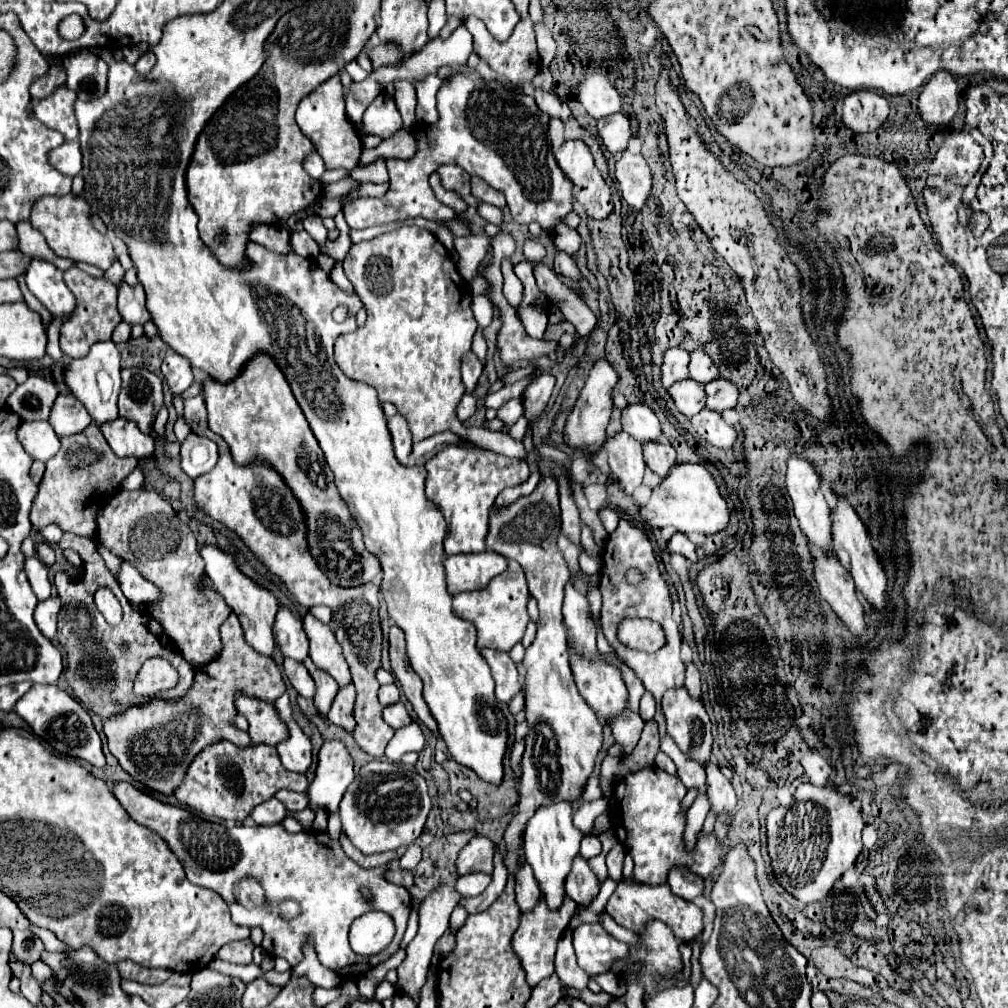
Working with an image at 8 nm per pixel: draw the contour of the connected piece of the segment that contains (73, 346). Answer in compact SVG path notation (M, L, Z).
M69 268L63 272L65 274L65 284L77 298L77 310L75 314L61 324L61 350L67 358L83 358L87 350L101 340L109 340L115 326L121 322L121 314L115 306L117 302L117 288L103 280L103 278L93 278L79 268Z

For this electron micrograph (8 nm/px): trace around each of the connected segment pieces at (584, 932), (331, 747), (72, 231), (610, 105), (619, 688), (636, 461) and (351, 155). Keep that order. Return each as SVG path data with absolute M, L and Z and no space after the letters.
M599 922L579 924L573 930L573 946L579 966L589 976L609 972L611 964L627 954L627 946L615 940Z
M325 742L319 750L319 762L315 776L307 788L309 808L327 808L327 814L339 810L339 802L347 786L353 782L353 760L343 742Z
M73 194L43 196L35 202L29 222L33 224L33 228L37 228L45 236L49 248L57 256L65 256L77 262L87 262L101 270L111 268L111 262L115 262L117 258L111 240L93 228L89 218L89 204L83 200L83 196L73 196Z
M599 72L587 74L579 86L579 102L585 106L589 116L603 118L621 110L621 98L609 78Z
M571 654L569 662L579 694L603 724L609 726L613 718L629 710L629 692L615 666L607 664L601 656L597 660L589 660Z
M617 432L613 436L607 436L603 450L609 456L609 468L621 482L623 490L627 494L633 494L633 490L641 484L645 472L641 444L635 442L635 438L631 438L629 434Z
M339 76L329 78L327 82L323 82L323 86L319 86L307 98L303 98L303 102L297 108L297 124L301 132L315 144L317 154L323 158L329 170L333 168L353 170L359 166L363 144L353 122L345 114L345 90L341 86Z

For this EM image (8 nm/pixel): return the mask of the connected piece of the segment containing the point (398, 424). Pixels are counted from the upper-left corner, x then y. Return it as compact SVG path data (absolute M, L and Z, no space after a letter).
M395 414L387 420L387 428L391 432L393 438L393 446L395 446L395 456L401 464L409 464L409 454L411 454L411 432L407 422Z

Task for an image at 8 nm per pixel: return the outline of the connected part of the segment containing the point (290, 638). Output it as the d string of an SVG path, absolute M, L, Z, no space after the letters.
M279 606L273 630L275 630L275 642L283 656L289 656L299 662L309 658L307 634L303 630L301 618L297 618L297 614L293 610Z

